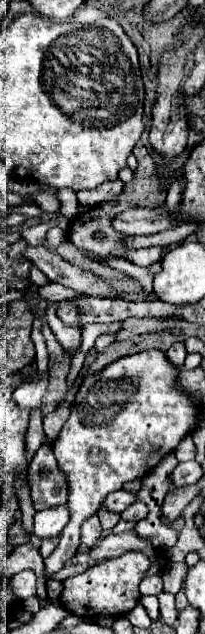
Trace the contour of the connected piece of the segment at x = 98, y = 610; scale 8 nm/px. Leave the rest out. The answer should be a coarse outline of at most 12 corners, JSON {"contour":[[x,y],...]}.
{"contour":[[105,560],[63,582],[77,616],[125,616],[141,600],[151,560]]}

